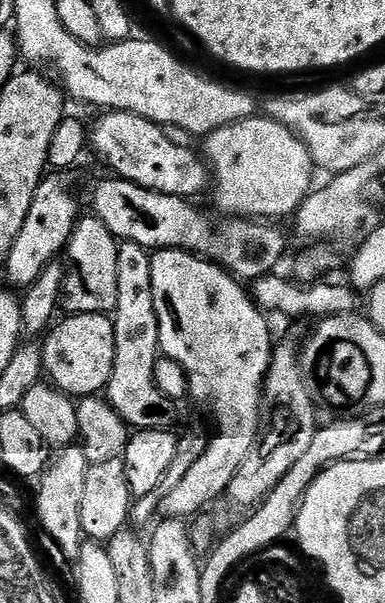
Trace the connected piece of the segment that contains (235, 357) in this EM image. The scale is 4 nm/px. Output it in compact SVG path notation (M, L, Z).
M159 249L151 256L151 295L155 295L157 343L164 356L175 359L189 377L189 397L197 400L213 416L217 433L210 436L207 451L187 471L183 483L168 493L159 510L165 519L190 519L229 492L231 479L249 459L249 453L263 429L263 390L275 340L269 334L270 318L258 309L250 290L232 273L212 261L185 249Z

